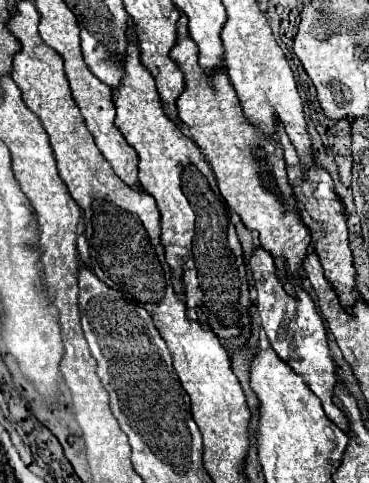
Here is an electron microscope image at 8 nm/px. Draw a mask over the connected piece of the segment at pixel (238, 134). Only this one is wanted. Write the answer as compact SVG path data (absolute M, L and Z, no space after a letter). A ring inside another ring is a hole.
M182 16L182 22L178 24L178 40L170 50L170 58L184 74L184 92L176 100L180 122L186 126L190 138L200 146L204 158L212 166L220 194L224 196L228 206L232 206L234 212L242 218L248 230L260 232L260 246L272 254L284 288L288 290L288 294L294 294L294 288L286 280L286 276L298 276L298 266L302 264L310 246L310 232L300 220L298 202L286 178L284 150L280 142L260 132L246 118L224 68L216 66L214 72L206 72L200 68L198 46L194 44L194 40L190 40L186 22L188 18Z

